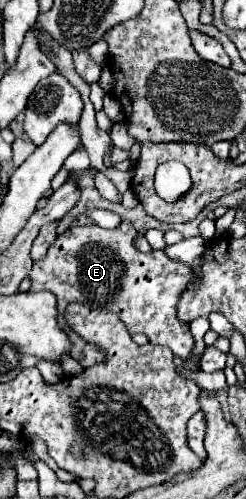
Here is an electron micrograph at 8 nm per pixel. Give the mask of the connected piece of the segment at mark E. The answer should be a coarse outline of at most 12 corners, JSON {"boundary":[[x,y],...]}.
{"boundary":[[127,220],[71,226],[31,292],[107,308],[131,334],[189,358],[177,318],[191,270],[139,252]]}

